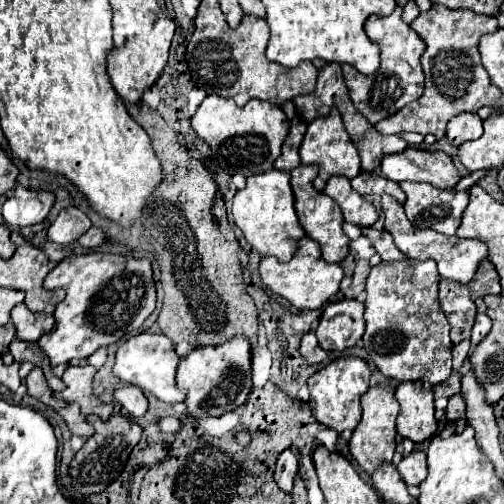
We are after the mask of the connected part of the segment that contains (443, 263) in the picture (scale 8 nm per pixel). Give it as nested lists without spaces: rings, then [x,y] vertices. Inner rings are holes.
[[[382,195],[382,209],[384,209],[384,215],[386,215],[386,223],[384,223],[384,229],[388,233],[392,233],[394,237],[394,243],[396,247],[410,259],[420,259],[420,261],[426,261],[426,259],[434,259],[436,265],[438,265],[438,273],[442,279],[454,279],[454,281],[460,281],[460,283],[466,283],[466,281],[472,281],[478,265],[488,257],[488,247],[486,243],[478,241],[478,239],[460,239],[460,237],[448,237],[448,235],[442,235],[438,231],[432,231],[432,229],[418,229],[414,227],[406,213],[404,213],[404,205],[398,203],[394,197],[390,195]]]

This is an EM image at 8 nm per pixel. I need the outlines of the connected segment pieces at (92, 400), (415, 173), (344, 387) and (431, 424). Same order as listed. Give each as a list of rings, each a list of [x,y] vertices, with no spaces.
[[[70,365],[62,375],[66,389],[62,393],[54,393],[54,397],[64,399],[68,403],[78,403],[82,407],[82,413],[86,413],[86,415],[96,413],[102,419],[108,419],[112,415],[114,405],[100,401],[92,393],[94,375],[96,375],[96,367],[92,367],[92,365]]]
[[[408,147],[402,153],[386,155],[380,163],[384,177],[392,181],[426,181],[438,189],[454,189],[462,179],[450,155],[444,151],[422,151]]]
[[[340,357],[334,359],[330,365],[326,365],[322,371],[314,373],[308,381],[310,387],[310,403],[316,419],[330,427],[336,429],[338,433],[346,429],[356,429],[356,425],[362,419],[362,407],[360,407],[360,397],[368,391],[368,379],[370,379],[370,367],[364,359],[360,357]]]
[[[418,381],[400,383],[396,387],[396,401],[400,403],[398,435],[422,443],[436,433],[438,421],[434,417],[434,393],[428,385]]]

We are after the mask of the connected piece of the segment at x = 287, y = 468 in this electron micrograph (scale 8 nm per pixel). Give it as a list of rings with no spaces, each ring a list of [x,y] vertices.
[[[286,449],[284,453],[278,455],[276,465],[274,465],[274,481],[284,493],[292,493],[292,483],[294,475],[298,473],[298,459],[292,449]]]

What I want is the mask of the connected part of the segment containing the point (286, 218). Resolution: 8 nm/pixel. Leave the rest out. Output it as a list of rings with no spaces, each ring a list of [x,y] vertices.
[[[270,169],[260,175],[252,175],[246,179],[246,187],[234,195],[232,215],[234,223],[242,229],[246,241],[260,255],[274,255],[280,261],[290,261],[298,249],[298,241],[306,237],[300,227],[296,209],[294,209],[294,193],[290,187],[290,173]]]

